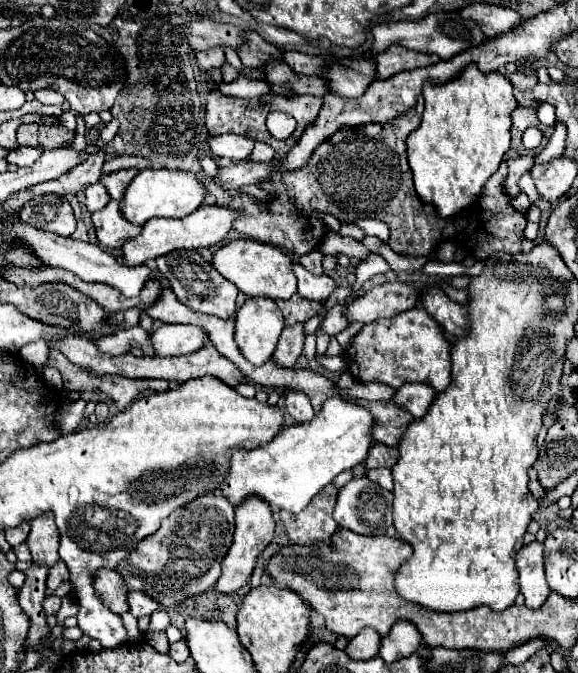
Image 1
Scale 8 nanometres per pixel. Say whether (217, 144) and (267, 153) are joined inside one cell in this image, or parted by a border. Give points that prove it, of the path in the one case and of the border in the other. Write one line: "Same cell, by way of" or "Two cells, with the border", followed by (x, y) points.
Two cells, with the border (246, 160), (246, 157), (250, 156), (250, 153), (252, 153), (252, 151), (254, 150), (255, 142)

